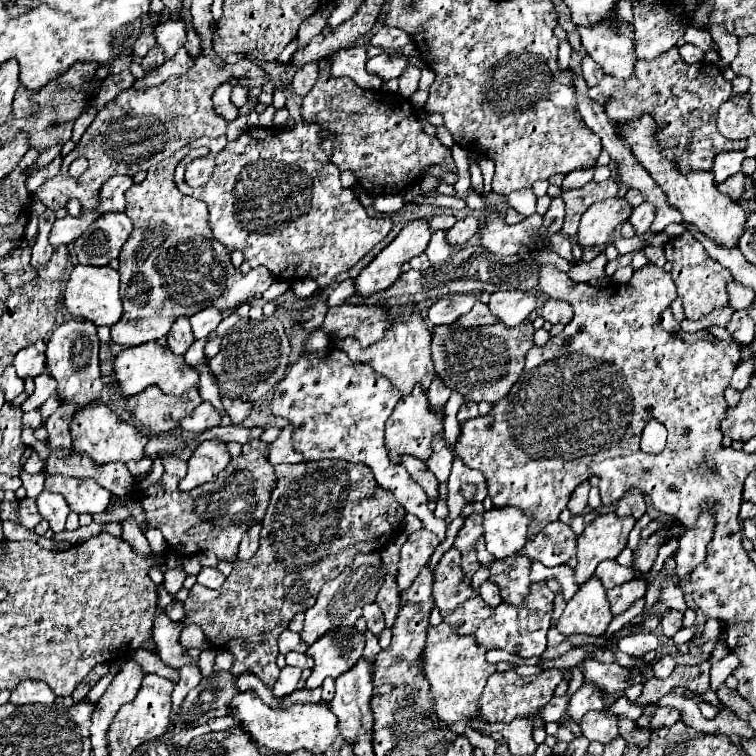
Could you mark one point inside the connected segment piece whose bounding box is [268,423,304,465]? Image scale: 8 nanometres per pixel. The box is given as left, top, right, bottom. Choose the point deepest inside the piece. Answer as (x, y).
(281, 451)

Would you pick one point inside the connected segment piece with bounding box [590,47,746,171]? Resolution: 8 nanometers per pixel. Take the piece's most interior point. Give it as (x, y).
(685, 99)

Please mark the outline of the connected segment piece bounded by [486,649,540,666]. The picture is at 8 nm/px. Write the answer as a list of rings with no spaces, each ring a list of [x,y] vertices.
[[[492,649],[492,651],[488,651],[488,653],[486,653],[486,659],[488,659],[491,664],[497,664],[498,662],[503,661],[516,664],[517,666],[536,665],[538,664],[538,661],[540,661],[538,657],[523,659],[517,655],[508,653],[508,651],[503,651],[500,649]]]

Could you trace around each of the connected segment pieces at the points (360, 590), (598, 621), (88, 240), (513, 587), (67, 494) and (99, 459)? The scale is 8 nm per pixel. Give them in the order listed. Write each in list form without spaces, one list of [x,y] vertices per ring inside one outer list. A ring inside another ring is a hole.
[[[378,551],[374,553],[358,553],[352,561],[354,565],[342,571],[342,575],[330,579],[320,595],[314,607],[306,611],[306,621],[304,621],[304,631],[300,633],[302,639],[306,639],[308,645],[312,645],[316,639],[320,639],[326,631],[336,629],[336,627],[352,627],[356,619],[362,615],[362,609],[366,603],[374,603],[384,579],[386,579],[386,569],[382,565],[382,557]]]
[[[592,577],[566,603],[556,629],[566,637],[574,633],[600,637],[606,633],[610,621],[612,611],[606,599],[606,589],[602,587],[602,583],[598,583],[598,577]]]
[[[126,213],[100,215],[80,237],[74,241],[76,257],[82,265],[102,267],[118,257],[122,245],[132,233],[132,221]]]
[[[510,555],[490,567],[490,581],[502,591],[502,601],[520,605],[530,591],[530,559],[524,555]]]
[[[48,475],[46,477],[46,491],[60,493],[68,501],[74,513],[102,513],[108,509],[110,491],[100,487],[94,479],[76,479],[64,475]]]
[[[88,403],[86,407],[78,409],[70,423],[70,431],[72,431],[72,443],[74,443],[72,449],[78,451],[80,455],[90,455],[96,465],[110,463],[110,461],[128,463],[128,461],[142,459],[144,445],[148,443],[148,437],[142,435],[138,427],[120,419],[104,403]]]

